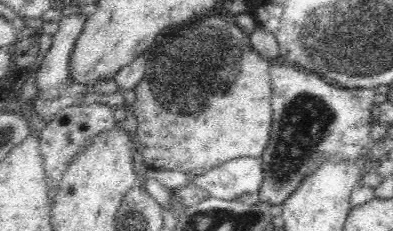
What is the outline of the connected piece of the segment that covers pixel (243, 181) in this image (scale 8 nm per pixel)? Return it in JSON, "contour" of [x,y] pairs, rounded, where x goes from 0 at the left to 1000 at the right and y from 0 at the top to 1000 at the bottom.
{"contour":[[[667,680],[588,688],[517,758],[483,766],[489,801],[567,866],[603,866],[618,835],[654,840],[669,775]]]}

